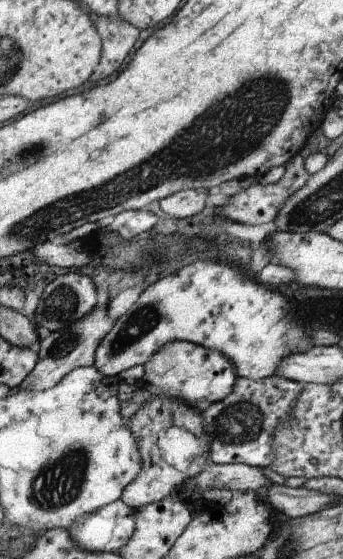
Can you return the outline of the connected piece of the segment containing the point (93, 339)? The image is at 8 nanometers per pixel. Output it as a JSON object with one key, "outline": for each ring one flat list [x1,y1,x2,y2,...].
{"outline":[[106,306,96,308,90,315,78,320,58,331,52,332,49,337,41,341,39,351,40,361,36,364,35,370,18,386,20,391,43,392,57,386,69,373,81,367,95,366,96,352,103,344,103,341,111,334,112,328,116,325,109,316]]}

